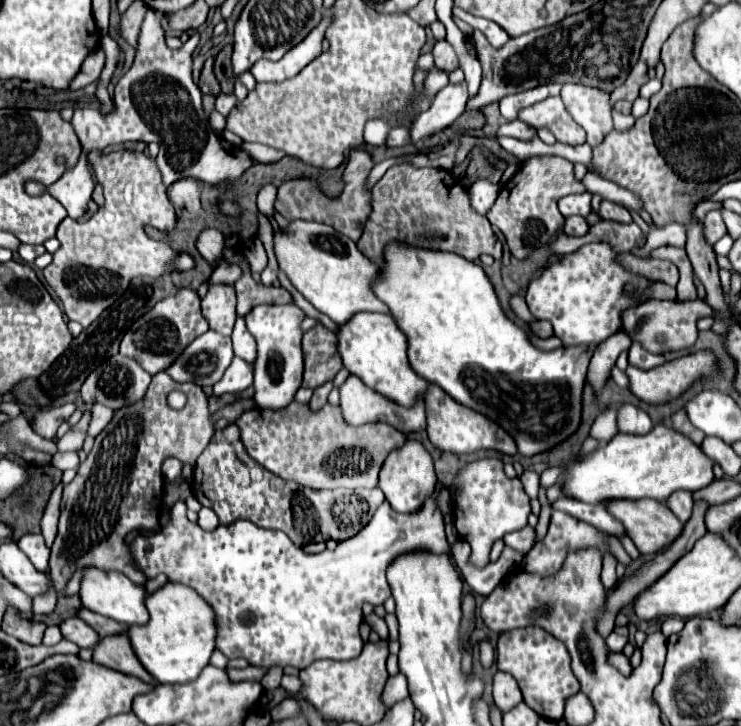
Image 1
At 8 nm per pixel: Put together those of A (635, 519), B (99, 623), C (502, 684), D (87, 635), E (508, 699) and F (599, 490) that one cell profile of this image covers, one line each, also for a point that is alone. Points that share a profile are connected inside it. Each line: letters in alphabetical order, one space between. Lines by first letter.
A
B
C E
D
F

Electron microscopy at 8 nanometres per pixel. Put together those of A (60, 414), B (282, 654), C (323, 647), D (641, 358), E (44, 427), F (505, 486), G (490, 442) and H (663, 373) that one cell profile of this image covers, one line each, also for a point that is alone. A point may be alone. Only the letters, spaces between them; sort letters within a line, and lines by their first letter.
A E
B C
D
F
G
H

